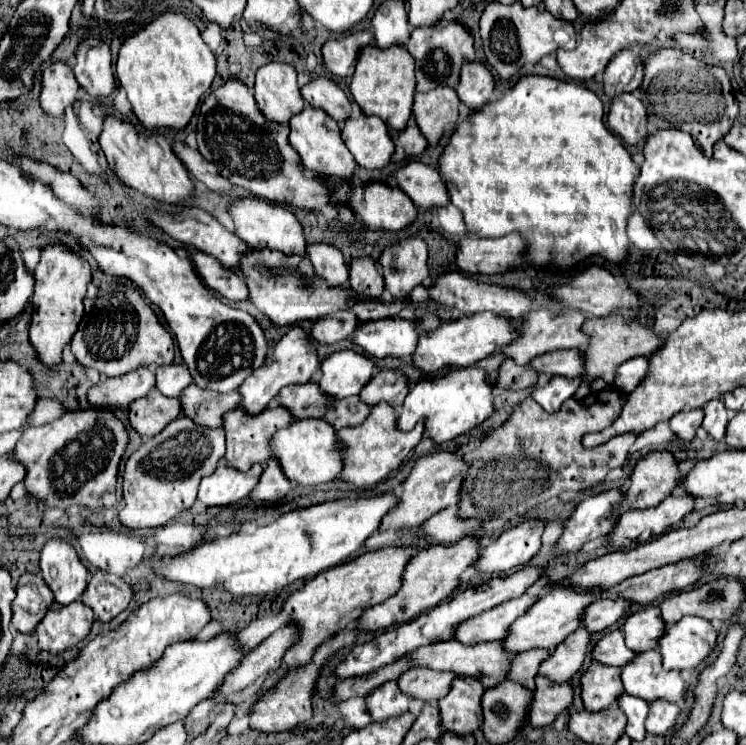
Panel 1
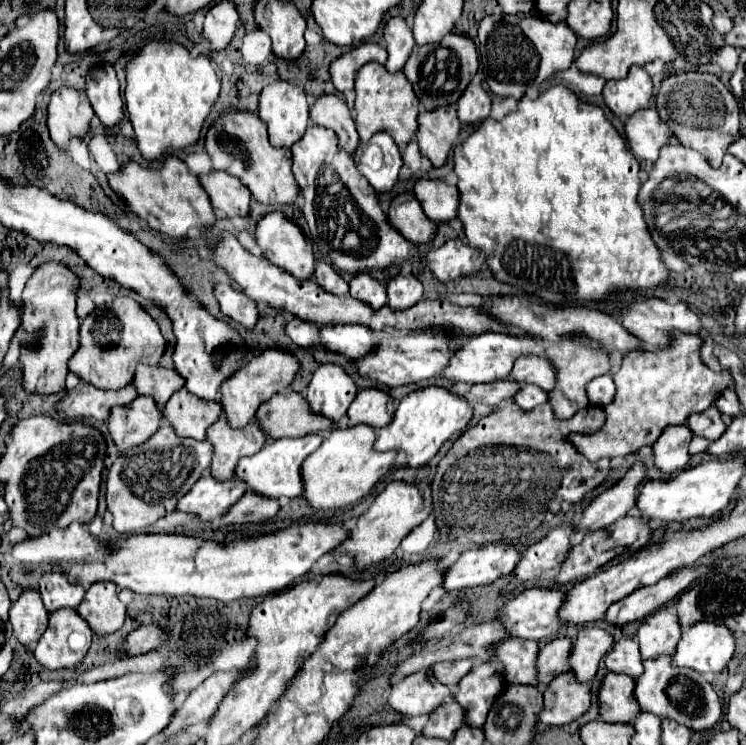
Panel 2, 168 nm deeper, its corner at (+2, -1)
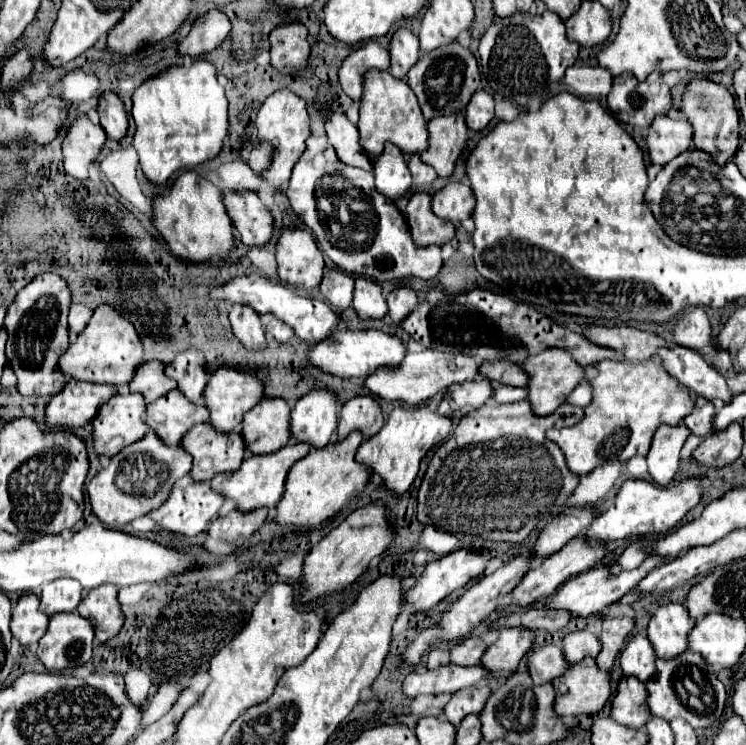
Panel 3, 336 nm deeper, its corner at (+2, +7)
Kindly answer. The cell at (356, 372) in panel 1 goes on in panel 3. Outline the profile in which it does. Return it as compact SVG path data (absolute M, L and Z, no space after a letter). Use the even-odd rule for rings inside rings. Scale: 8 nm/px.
M315 389L301 397L289 419L291 441L309 443L315 449L327 447L337 429L337 401L329 389Z

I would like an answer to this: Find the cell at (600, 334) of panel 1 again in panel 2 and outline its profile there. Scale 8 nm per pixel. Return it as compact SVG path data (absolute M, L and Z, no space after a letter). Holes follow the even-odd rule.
M569 335L567 339L563 339L563 343L553 343L547 345L545 357L557 367L557 385L555 389L549 393L549 401L555 409L555 415L559 419L569 419L571 415L575 415L577 411L581 411L583 407L589 405L587 399L587 383L599 375L605 375L611 371L611 357L609 351L603 347L603 343L593 343L587 337L575 339L575 335Z

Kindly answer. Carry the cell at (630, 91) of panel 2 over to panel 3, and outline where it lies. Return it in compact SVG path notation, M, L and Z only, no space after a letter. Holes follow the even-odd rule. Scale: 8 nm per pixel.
M621 73L613 79L613 89L607 97L607 103L609 103L609 111L611 115L621 121L621 123L627 123L631 127L637 127L637 129L647 129L651 127L653 119L657 115L665 115L669 113L669 109L673 107L673 101L671 101L671 91L669 87L665 85L665 81L661 79L659 73L653 73L649 75L645 81L637 81L631 73Z

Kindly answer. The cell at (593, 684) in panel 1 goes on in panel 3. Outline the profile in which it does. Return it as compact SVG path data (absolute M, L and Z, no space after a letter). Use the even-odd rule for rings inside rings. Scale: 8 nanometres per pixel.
M623 677L613 699L611 717L619 725L627 725L629 729L643 729L651 713L647 711L647 689L635 677Z

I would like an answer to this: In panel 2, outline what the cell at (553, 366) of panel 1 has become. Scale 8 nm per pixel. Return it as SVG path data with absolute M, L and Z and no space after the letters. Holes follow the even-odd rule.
M535 355L519 357L513 365L509 379L517 383L531 383L545 391L551 391L551 387L555 387L555 371L551 371L551 363Z

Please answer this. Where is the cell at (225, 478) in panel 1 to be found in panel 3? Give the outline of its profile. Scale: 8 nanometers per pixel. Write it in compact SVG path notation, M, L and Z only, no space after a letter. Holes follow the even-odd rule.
M190 475L178 480L169 495L169 499L149 513L149 517L169 533L179 533L185 537L195 537L203 531L207 531L209 521L217 515L217 509L223 505L223 497L211 489L209 483L195 483Z

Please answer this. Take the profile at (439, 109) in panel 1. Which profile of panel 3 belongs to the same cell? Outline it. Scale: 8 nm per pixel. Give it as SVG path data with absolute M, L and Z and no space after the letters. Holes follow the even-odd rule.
M461 113L435 117L429 123L429 149L421 153L423 163L431 165L439 177L449 177L459 155L467 147L467 123Z

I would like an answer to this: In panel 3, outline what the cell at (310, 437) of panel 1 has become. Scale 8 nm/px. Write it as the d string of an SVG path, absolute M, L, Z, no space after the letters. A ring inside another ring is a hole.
M293 443L293 445L285 445L283 449L271 453L271 455L251 455L247 459L243 459L239 471L235 473L225 473L225 475L215 475L211 479L211 487L215 487L215 491L219 491L219 495L223 495L225 499L231 499L235 503L235 509L241 513L247 511L255 511L261 507L275 507L285 491L285 479L289 469L293 467L295 461L303 459L309 453L309 445L307 443Z

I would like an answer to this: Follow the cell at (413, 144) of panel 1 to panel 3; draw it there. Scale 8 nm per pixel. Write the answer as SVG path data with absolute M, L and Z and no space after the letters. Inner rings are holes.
M411 155L407 165L409 165L409 171L411 171L411 175L413 175L413 183L415 183L417 187L429 185L431 181L437 179L435 169L431 169L429 165L425 165L425 163L419 159L419 155Z

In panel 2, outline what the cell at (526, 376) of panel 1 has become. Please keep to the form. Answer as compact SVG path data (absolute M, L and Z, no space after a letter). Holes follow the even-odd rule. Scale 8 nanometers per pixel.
M501 379L501 381L471 385L465 399L469 399L471 403L485 403L485 405L495 407L499 401L513 397L515 391L519 391L519 383L511 379Z

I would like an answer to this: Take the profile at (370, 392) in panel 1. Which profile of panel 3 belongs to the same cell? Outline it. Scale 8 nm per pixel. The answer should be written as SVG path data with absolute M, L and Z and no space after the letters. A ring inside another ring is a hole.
M355 397L343 403L335 439L343 441L351 431L361 431L365 439L371 439L371 435L375 435L383 423L385 419L381 407L373 397Z

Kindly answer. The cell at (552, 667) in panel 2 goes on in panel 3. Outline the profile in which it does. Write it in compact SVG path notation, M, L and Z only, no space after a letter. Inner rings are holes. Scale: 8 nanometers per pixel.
M587 629L565 635L563 643L565 643L563 653L565 653L565 659L567 659L569 663L579 663L579 661L583 661L585 657L595 657L595 655L599 655L599 651L601 651L599 637L593 635L593 633L589 633Z

